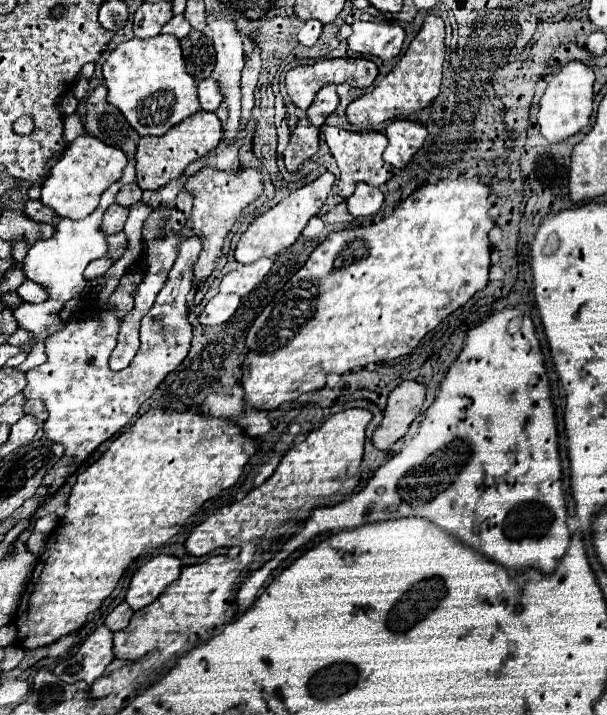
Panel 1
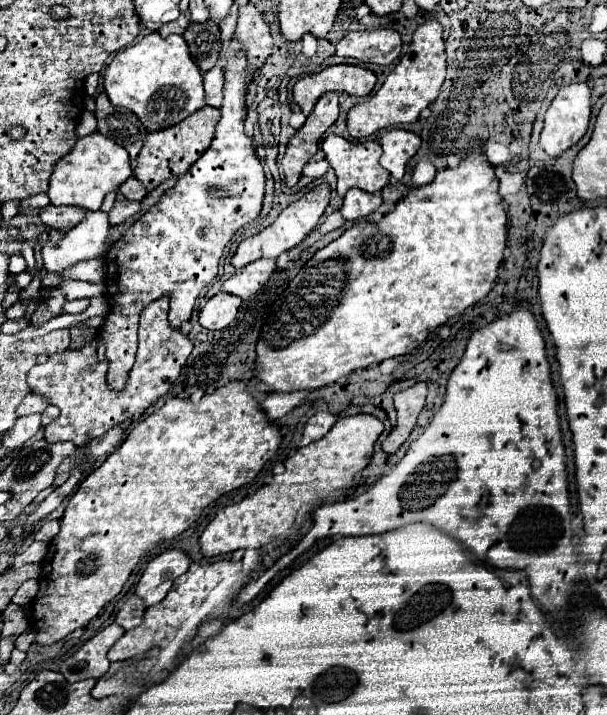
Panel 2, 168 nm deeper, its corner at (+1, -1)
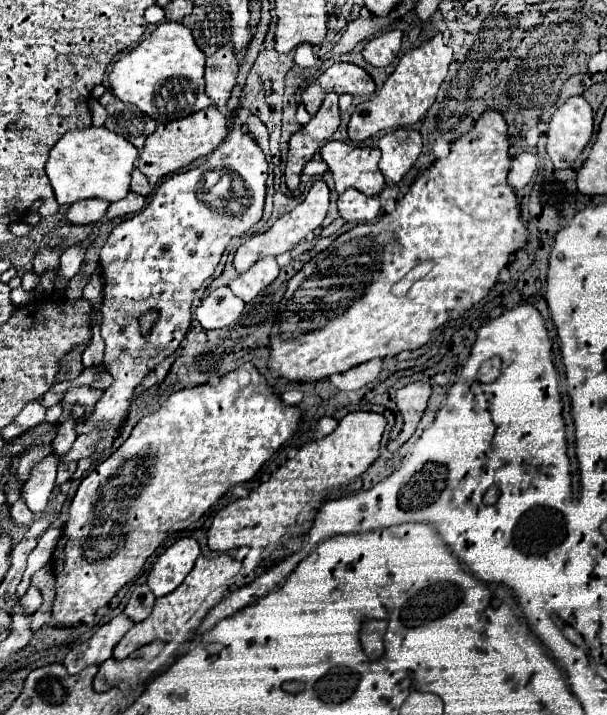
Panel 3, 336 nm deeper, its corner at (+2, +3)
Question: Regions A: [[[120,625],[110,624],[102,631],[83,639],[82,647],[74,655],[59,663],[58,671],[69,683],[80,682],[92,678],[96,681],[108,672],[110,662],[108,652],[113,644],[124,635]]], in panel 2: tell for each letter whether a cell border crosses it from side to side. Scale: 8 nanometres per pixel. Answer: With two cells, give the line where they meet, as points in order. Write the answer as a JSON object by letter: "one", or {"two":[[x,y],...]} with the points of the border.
{"A":"one"}

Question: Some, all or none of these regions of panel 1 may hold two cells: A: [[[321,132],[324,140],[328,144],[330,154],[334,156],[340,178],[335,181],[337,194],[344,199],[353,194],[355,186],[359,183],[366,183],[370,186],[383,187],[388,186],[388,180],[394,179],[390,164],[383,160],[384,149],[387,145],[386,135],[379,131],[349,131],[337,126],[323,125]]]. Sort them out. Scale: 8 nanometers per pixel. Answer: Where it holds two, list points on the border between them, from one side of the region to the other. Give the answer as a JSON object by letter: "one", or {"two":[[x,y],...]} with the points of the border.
{"A":"one"}

